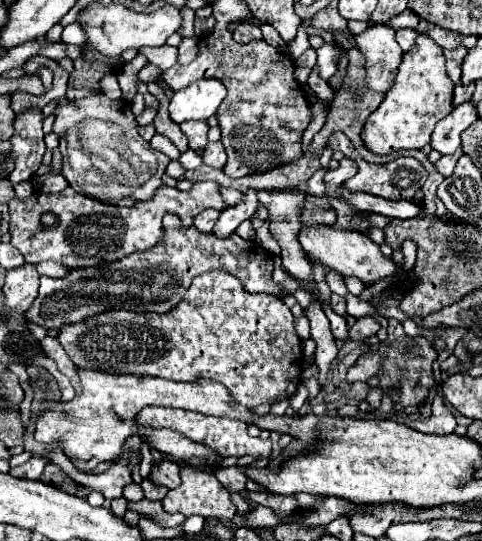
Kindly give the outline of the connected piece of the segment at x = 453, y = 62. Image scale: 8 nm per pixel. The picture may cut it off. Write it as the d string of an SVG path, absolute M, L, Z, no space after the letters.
M458 46L454 50L444 50L444 56L446 56L446 68L448 68L448 76L454 80L454 84L460 84L460 78L462 78L462 60L466 56L466 48L464 46Z

